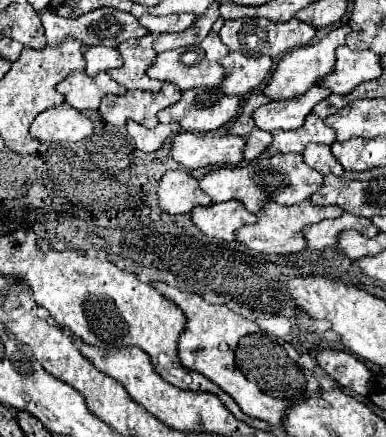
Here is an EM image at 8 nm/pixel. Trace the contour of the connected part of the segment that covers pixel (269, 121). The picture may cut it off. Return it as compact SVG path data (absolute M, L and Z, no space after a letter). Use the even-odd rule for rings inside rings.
M313 85L307 93L303 93L293 101L273 101L269 105L263 105L253 113L255 125L263 131L299 129L305 117L311 113L311 109L329 95L331 95L331 89Z

